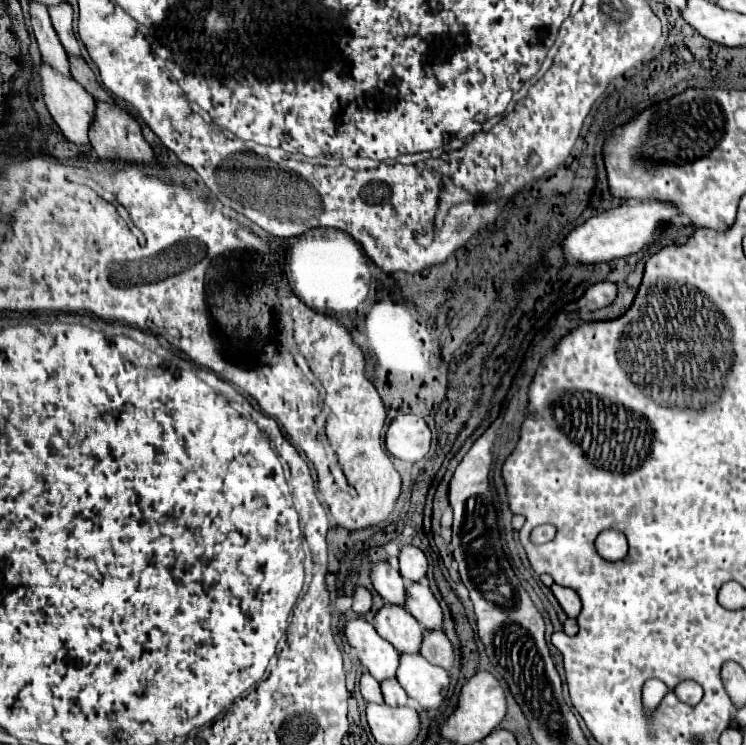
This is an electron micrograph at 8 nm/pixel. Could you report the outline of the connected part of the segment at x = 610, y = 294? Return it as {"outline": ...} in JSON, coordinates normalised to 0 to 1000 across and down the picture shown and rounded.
{"outline":[[[807,377],[807,380],[799,380],[799,383],[791,383],[783,396],[775,401],[775,409],[777,412],[786,412],[791,417],[799,417],[799,415],[807,415],[812,409],[818,409],[826,399],[826,391],[828,385],[823,380],[815,380],[815,377]]]}

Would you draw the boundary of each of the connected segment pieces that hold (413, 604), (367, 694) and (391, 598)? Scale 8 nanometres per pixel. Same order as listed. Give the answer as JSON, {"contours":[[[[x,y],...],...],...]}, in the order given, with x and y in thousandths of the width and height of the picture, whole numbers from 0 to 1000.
{"contours":[[[[560,780],[547,785],[542,815],[552,828],[560,831],[566,844],[592,842],[592,817],[574,788],[574,780]]],[[[493,901],[485,903],[483,928],[485,928],[485,936],[488,936],[491,941],[501,941],[501,944],[515,941],[515,938],[512,938],[512,930],[509,930],[509,917],[507,917]]],[[[520,753],[501,756],[499,758],[499,766],[496,766],[496,777],[499,777],[501,791],[512,799],[512,804],[517,809],[542,812],[542,791],[544,791],[544,783],[542,783],[536,766],[528,764]]]]}

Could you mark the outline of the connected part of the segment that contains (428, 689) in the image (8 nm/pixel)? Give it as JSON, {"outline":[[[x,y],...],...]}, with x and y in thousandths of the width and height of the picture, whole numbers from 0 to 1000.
{"outline":[[[536,877],[531,911],[563,952],[590,952],[601,928],[601,903],[563,877]]]}

